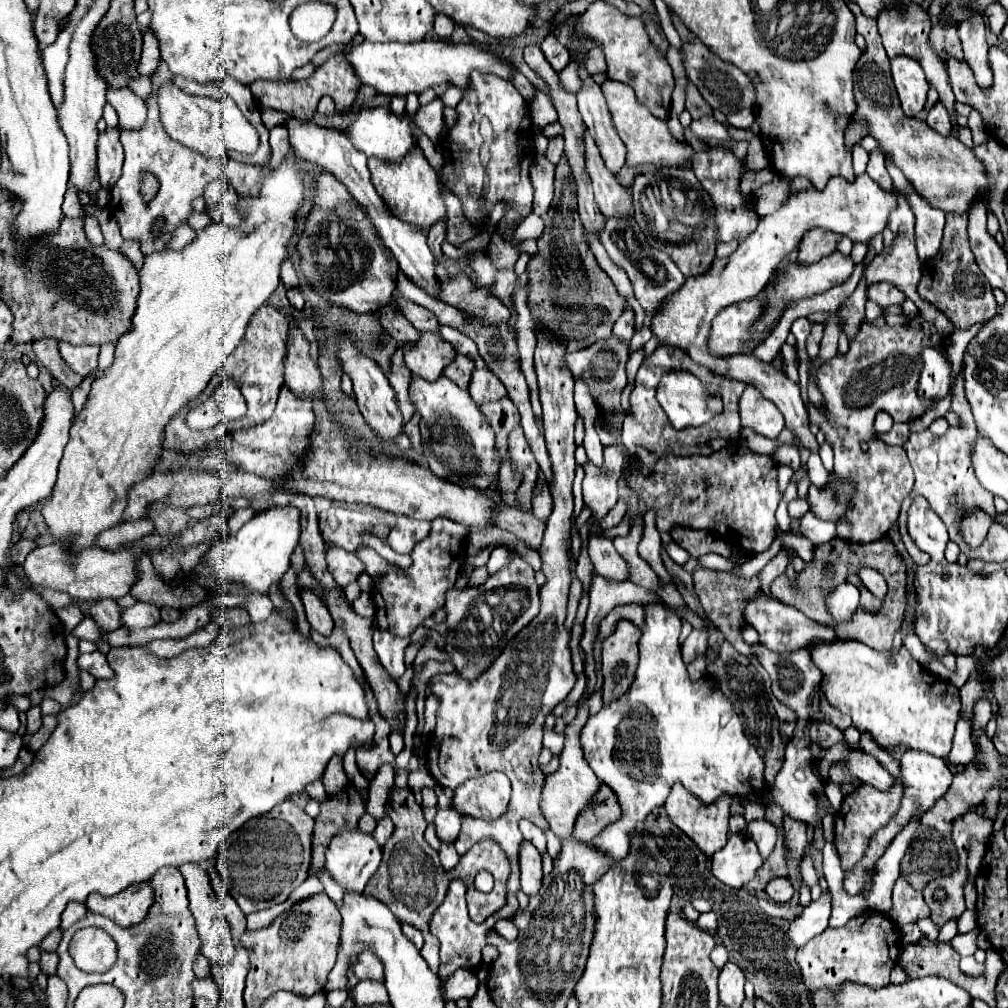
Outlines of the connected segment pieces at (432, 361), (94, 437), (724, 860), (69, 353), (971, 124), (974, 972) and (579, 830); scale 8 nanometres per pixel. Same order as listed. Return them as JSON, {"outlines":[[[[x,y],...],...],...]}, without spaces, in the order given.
{"outlines":[[[[424,332],[424,342],[420,342],[420,346],[402,346],[402,350],[408,370],[428,382],[438,380],[442,376],[442,370],[456,356],[444,338],[428,332]]],[[[290,150],[282,164],[260,180],[256,196],[238,198],[236,210],[242,218],[240,226],[214,222],[200,230],[180,252],[164,250],[144,256],[144,264],[138,272],[140,298],[138,312],[132,318],[134,328],[120,338],[112,368],[92,382],[88,402],[70,428],[58,482],[42,510],[50,532],[66,542],[72,552],[94,546],[94,538],[102,530],[120,522],[120,514],[124,512],[124,490],[152,472],[152,458],[160,452],[168,420],[206,388],[214,372],[244,338],[250,316],[266,304],[280,284],[280,266],[288,260],[288,242],[296,232],[302,200],[304,184],[294,152]]],[[[730,836],[726,846],[712,856],[712,874],[730,888],[746,886],[762,866],[762,856],[752,838]]],[[[60,342],[58,346],[64,362],[82,378],[98,370],[100,346],[68,346],[68,342]]],[[[973,109],[969,114],[967,126],[971,130],[975,145],[979,145],[989,138],[988,132],[986,132],[986,127],[982,122],[982,117],[977,110]]],[[[972,956],[970,958],[961,958],[960,969],[968,976],[980,976],[984,972],[984,964],[978,964]]],[[[600,786],[592,798],[592,802],[578,814],[574,824],[574,834],[578,842],[590,842],[596,838],[608,824],[616,822],[622,816],[620,804],[608,786]]]]}

